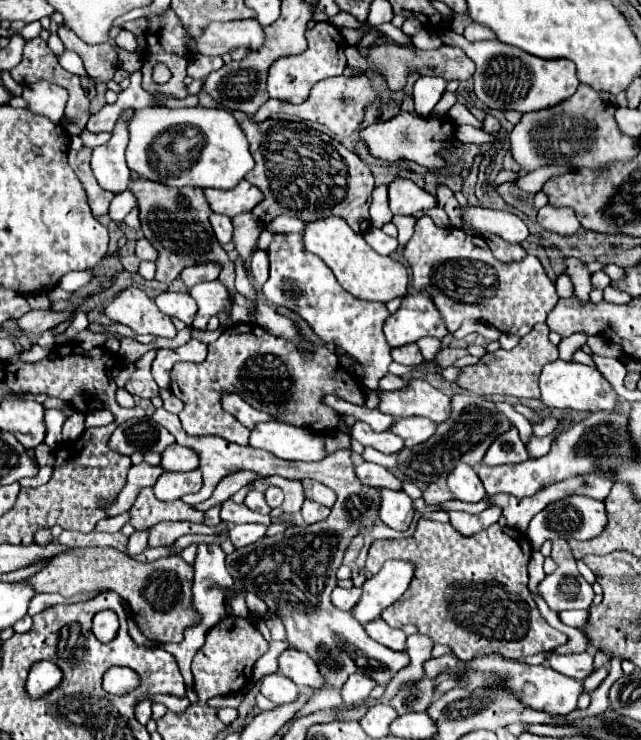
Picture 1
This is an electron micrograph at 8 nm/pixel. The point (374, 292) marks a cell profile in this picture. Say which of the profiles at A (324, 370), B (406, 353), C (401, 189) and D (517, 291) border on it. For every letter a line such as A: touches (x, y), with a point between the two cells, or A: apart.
A: apart
B: apart
C: apart
D: touches (409, 277)

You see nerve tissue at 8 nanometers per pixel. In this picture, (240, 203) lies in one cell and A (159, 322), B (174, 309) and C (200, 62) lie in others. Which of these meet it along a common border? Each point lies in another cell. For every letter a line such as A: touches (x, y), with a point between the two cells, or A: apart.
A: apart
B: apart
C: apart

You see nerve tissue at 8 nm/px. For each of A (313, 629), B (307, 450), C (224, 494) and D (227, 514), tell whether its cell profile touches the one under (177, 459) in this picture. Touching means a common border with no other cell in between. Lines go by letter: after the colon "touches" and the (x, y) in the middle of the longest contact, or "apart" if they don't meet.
A: touches (193, 451)
B: apart
C: apart
D: apart

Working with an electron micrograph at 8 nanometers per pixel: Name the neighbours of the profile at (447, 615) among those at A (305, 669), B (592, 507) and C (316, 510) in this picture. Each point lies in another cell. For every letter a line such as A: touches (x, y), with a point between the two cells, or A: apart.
A: apart
B: touches (529, 542)
C: apart

